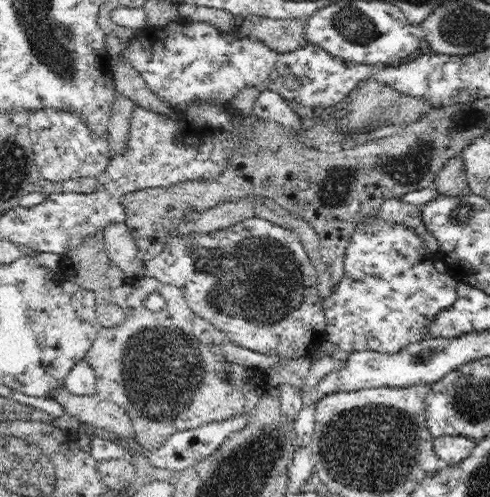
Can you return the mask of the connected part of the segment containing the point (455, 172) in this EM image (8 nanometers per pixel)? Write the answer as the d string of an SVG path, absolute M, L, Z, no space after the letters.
M461 154L454 156L444 164L433 181L433 187L438 193L452 197L462 197L471 193Z

